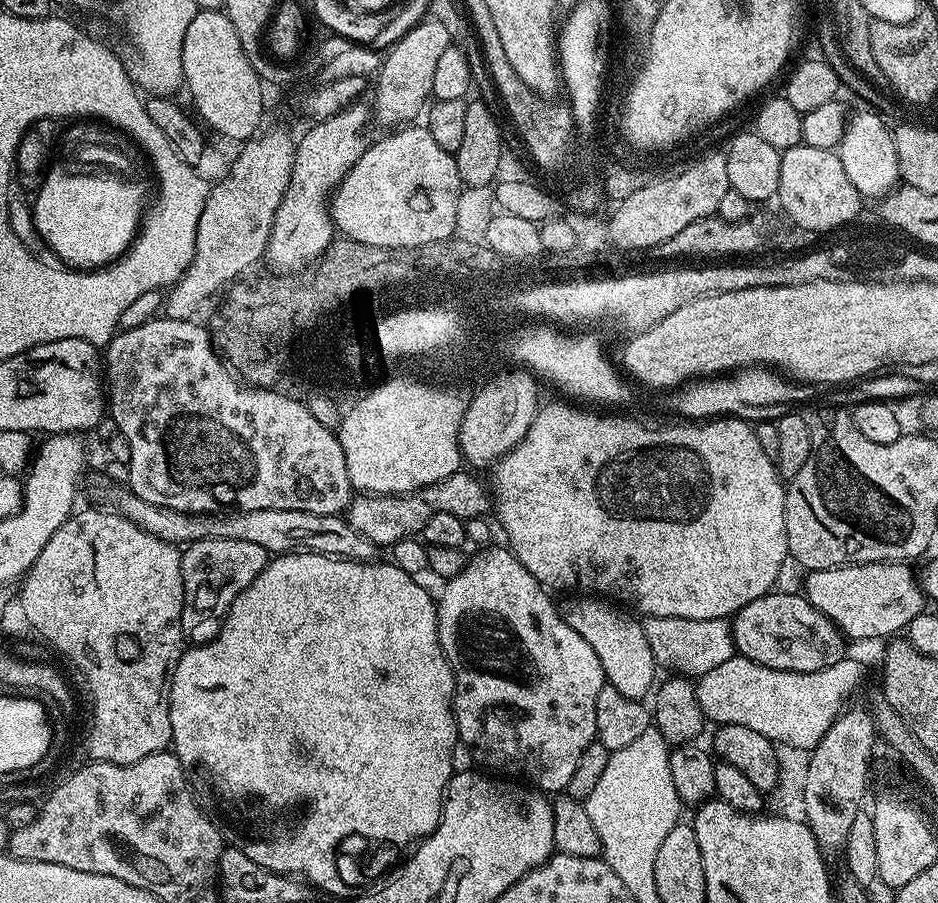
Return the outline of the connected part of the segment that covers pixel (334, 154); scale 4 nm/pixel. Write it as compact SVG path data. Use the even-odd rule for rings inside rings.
M364 102L352 104L346 110L334 114L325 120L315 121L311 125L312 129L296 140L296 154L294 156L294 166L292 167L292 177L288 183L286 194L278 206L274 217L274 226L270 230L268 239L268 250L266 260L273 264L275 271L280 274L301 273L308 265L313 265L334 241L334 225L332 222L332 210L330 201L332 193L336 187L344 180L344 175L356 165L358 158L367 150L370 143L368 137L368 123L371 125L374 120L374 112L368 108Z

